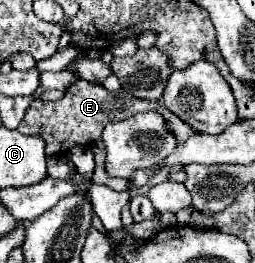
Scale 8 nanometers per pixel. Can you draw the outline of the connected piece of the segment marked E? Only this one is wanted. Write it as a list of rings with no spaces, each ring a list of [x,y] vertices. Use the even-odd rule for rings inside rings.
[[[78,80],[74,82],[64,98],[56,100],[56,102],[46,102],[46,100],[34,100],[28,108],[28,112],[24,114],[24,120],[20,122],[18,130],[22,134],[34,134],[34,136],[42,136],[46,142],[46,154],[54,156],[54,154],[62,154],[68,152],[72,146],[90,146],[92,142],[96,142],[104,130],[104,126],[108,122],[114,120],[126,120],[130,116],[134,116],[136,112],[146,112],[146,110],[158,110],[164,120],[168,122],[168,128],[174,132],[176,138],[180,138],[178,142],[182,144],[188,136],[196,134],[188,124],[184,124],[180,118],[176,118],[172,112],[168,112],[168,108],[160,106],[158,102],[148,102],[148,100],[138,100],[132,94],[120,90],[120,92],[108,92],[104,90],[100,84],[92,84],[88,80]]]

